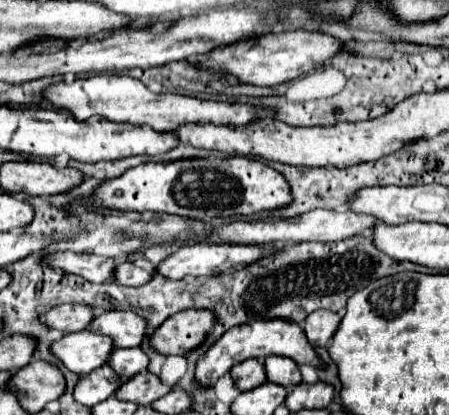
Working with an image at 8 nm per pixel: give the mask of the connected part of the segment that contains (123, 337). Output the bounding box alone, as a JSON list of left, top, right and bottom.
[89,311,147,347]

